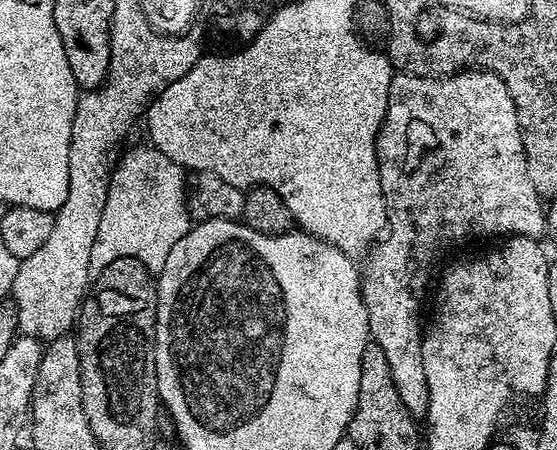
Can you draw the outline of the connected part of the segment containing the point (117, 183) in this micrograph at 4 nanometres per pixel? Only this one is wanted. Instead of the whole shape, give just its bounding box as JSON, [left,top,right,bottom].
[89,145,189,275]

